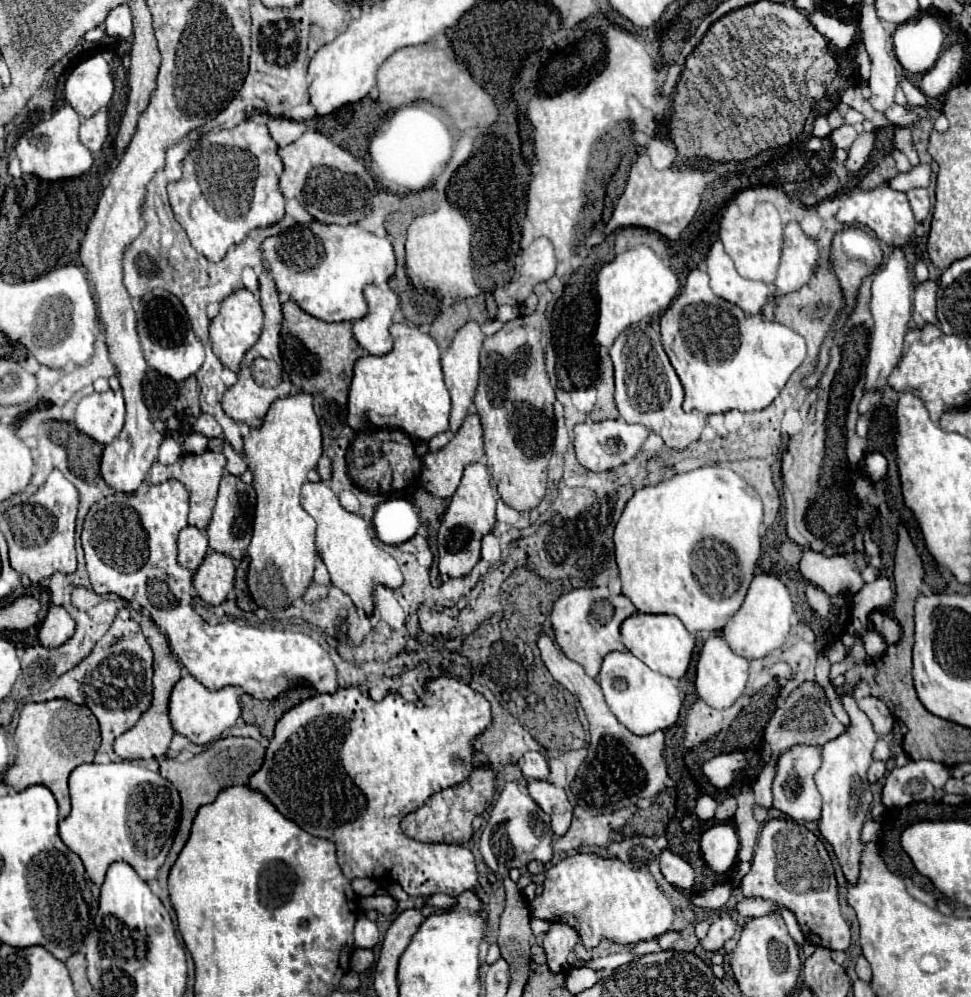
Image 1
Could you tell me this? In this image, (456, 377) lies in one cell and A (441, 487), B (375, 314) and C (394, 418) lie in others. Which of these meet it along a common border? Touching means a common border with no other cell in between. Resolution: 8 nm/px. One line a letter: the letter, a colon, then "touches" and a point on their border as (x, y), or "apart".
A: touches (462, 423)
B: apart
C: touches (447, 390)

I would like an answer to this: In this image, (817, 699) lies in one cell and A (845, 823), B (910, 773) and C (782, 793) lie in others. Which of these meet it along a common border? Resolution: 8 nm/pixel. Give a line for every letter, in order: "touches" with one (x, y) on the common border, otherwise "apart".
A: touches (833, 737)
B: apart
C: touches (796, 744)

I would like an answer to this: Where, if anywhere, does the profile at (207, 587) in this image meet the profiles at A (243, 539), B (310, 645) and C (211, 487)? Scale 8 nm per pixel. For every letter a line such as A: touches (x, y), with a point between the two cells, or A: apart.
A: touches (223, 553)
B: touches (191, 583)
C: apart

